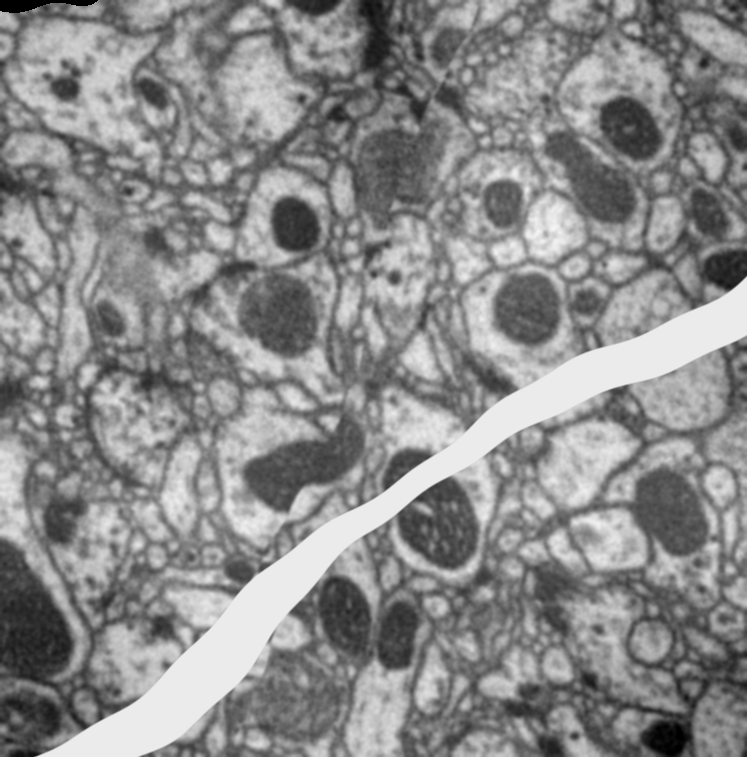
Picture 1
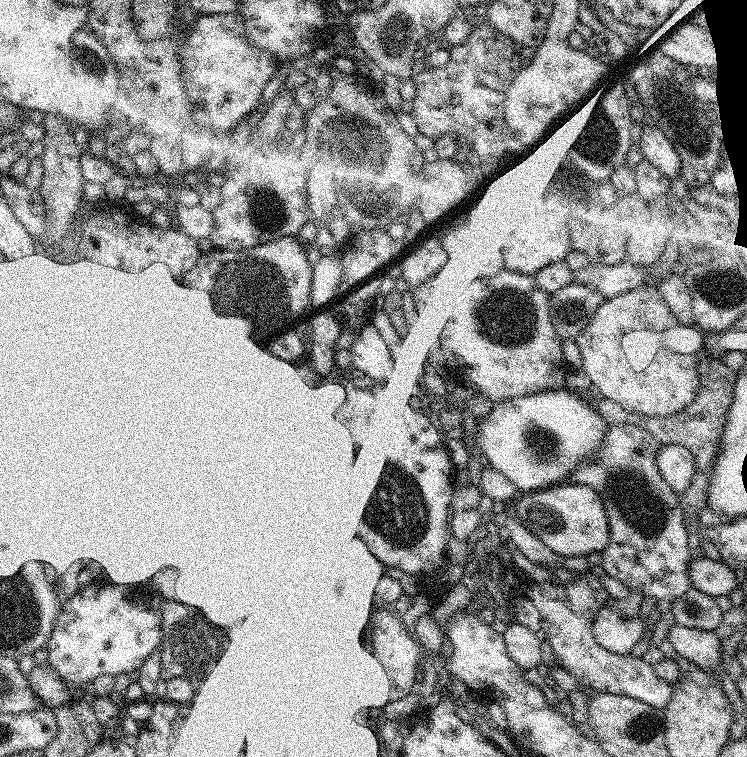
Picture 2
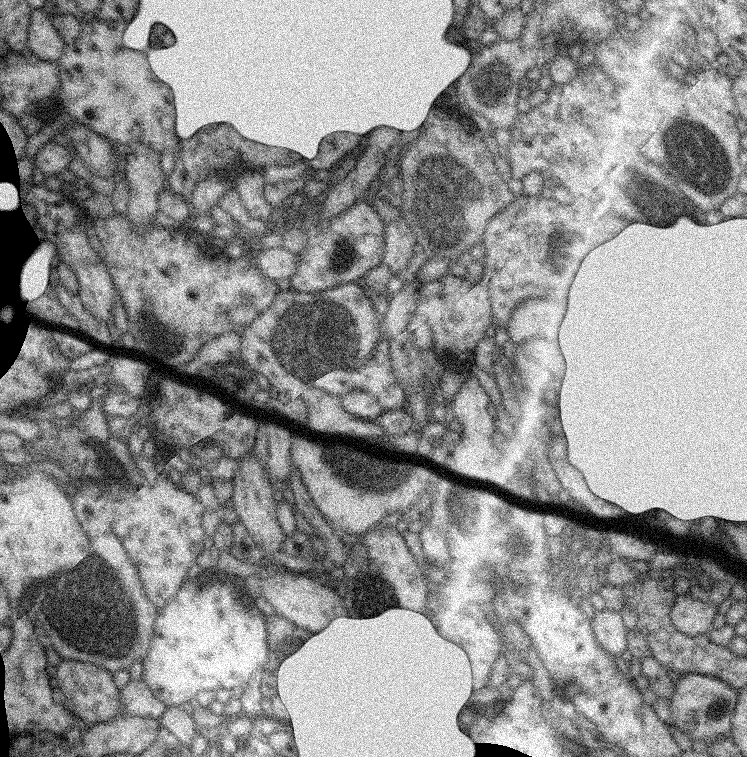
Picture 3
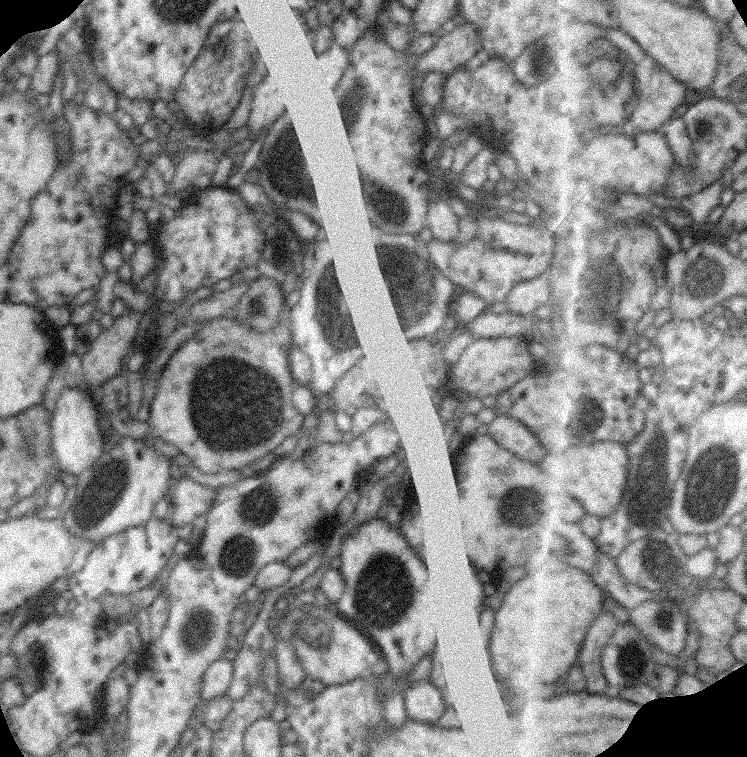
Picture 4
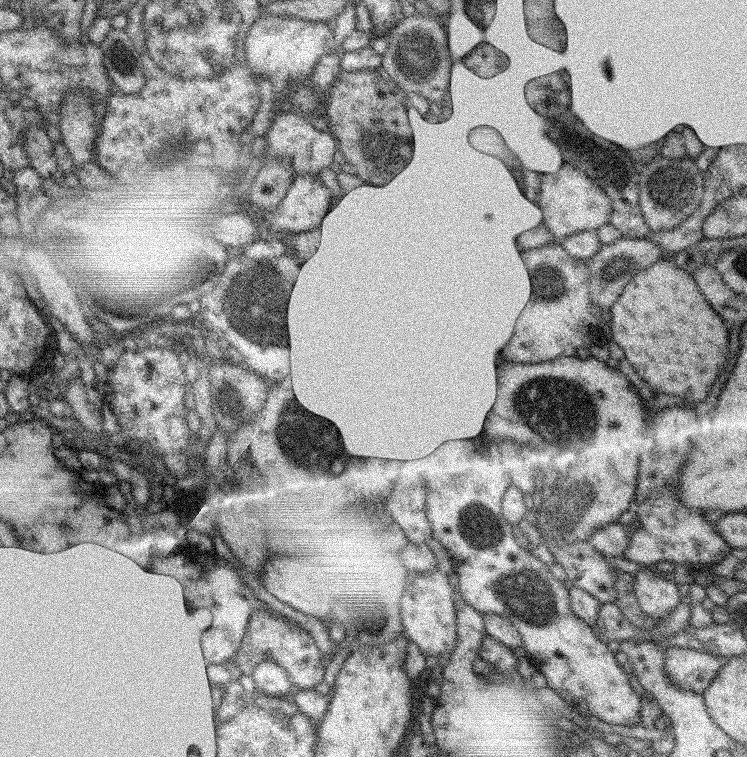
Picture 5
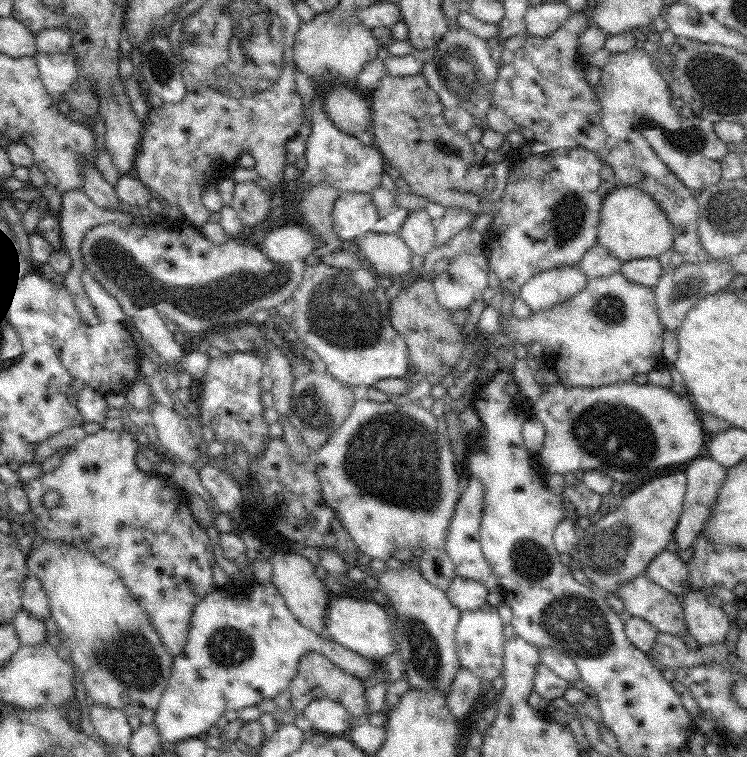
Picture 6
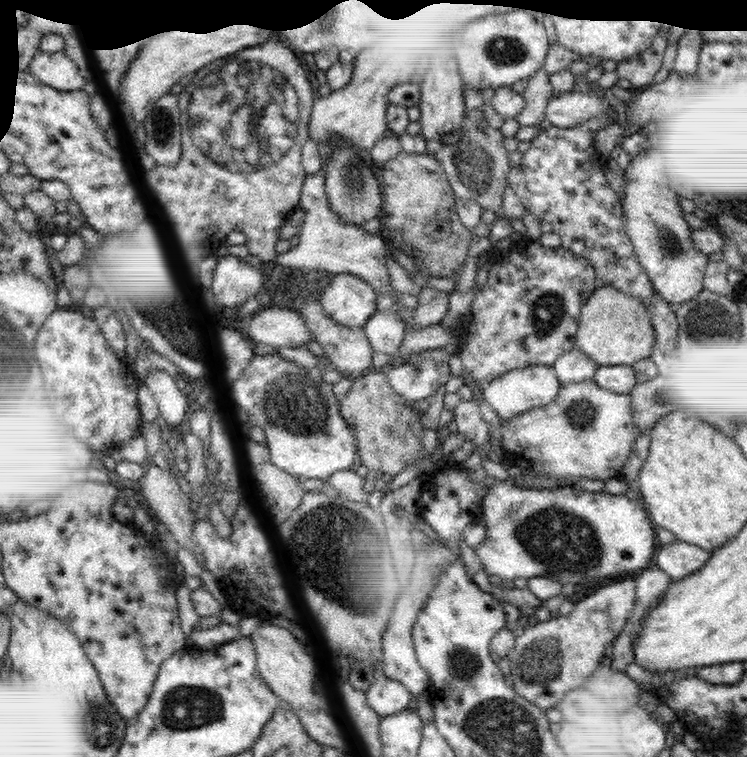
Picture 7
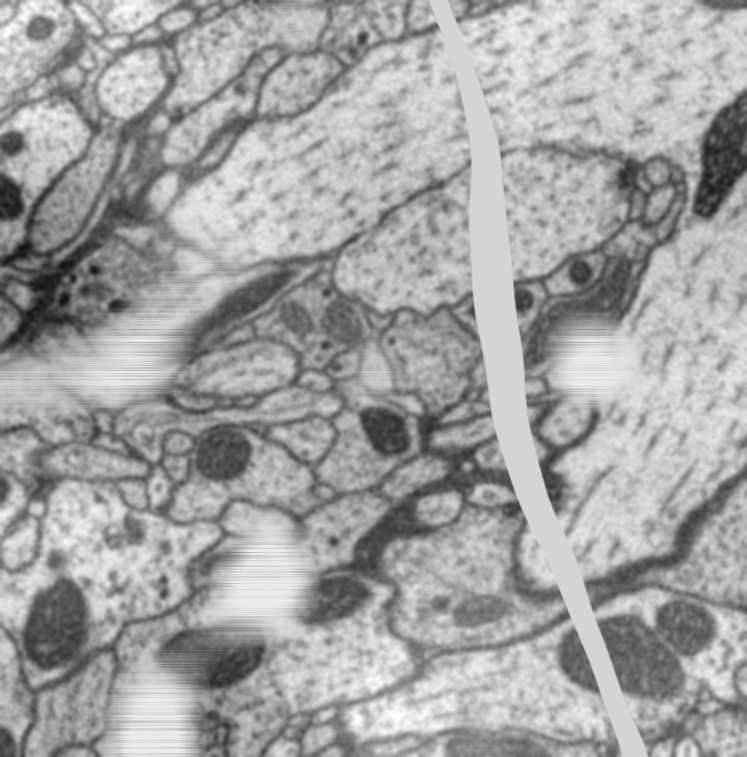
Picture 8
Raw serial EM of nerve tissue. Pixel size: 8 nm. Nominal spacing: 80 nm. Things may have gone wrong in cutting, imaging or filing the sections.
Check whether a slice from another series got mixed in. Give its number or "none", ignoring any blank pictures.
8

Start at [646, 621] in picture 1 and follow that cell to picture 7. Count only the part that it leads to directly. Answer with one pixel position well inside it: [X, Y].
[642, 737]

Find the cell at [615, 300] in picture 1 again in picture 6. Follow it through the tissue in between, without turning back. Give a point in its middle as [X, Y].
[733, 367]

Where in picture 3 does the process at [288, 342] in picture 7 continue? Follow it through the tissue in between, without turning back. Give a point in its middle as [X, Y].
[275, 263]

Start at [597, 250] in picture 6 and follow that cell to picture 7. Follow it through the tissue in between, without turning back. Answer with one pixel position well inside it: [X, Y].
[575, 367]

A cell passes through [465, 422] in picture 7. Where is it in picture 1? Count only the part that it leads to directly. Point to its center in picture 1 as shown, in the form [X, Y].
[518, 325]

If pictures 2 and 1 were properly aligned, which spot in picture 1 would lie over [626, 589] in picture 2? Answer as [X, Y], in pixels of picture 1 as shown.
[660, 606]

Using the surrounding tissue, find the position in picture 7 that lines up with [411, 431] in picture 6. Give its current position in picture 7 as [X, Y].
[351, 523]

